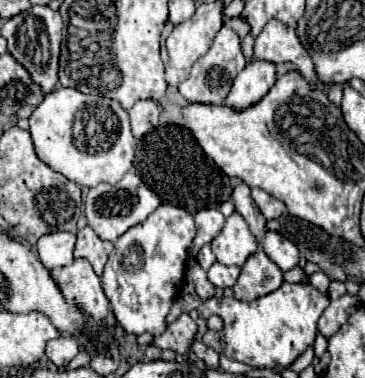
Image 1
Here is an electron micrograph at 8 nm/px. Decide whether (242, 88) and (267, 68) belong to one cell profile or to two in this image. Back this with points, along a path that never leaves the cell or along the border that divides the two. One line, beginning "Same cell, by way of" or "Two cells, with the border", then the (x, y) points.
Same cell, by way of (241, 87)

